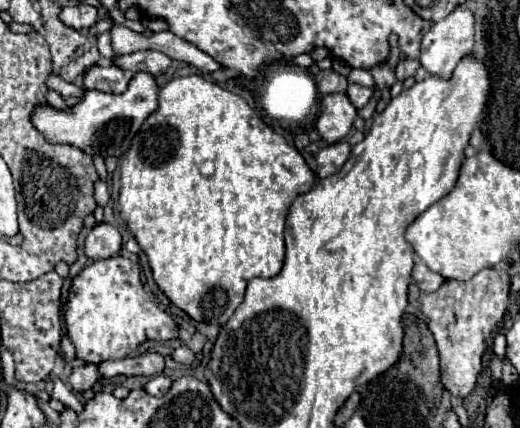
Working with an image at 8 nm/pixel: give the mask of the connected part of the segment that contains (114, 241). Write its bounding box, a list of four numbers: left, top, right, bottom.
[84,224,122,260]

